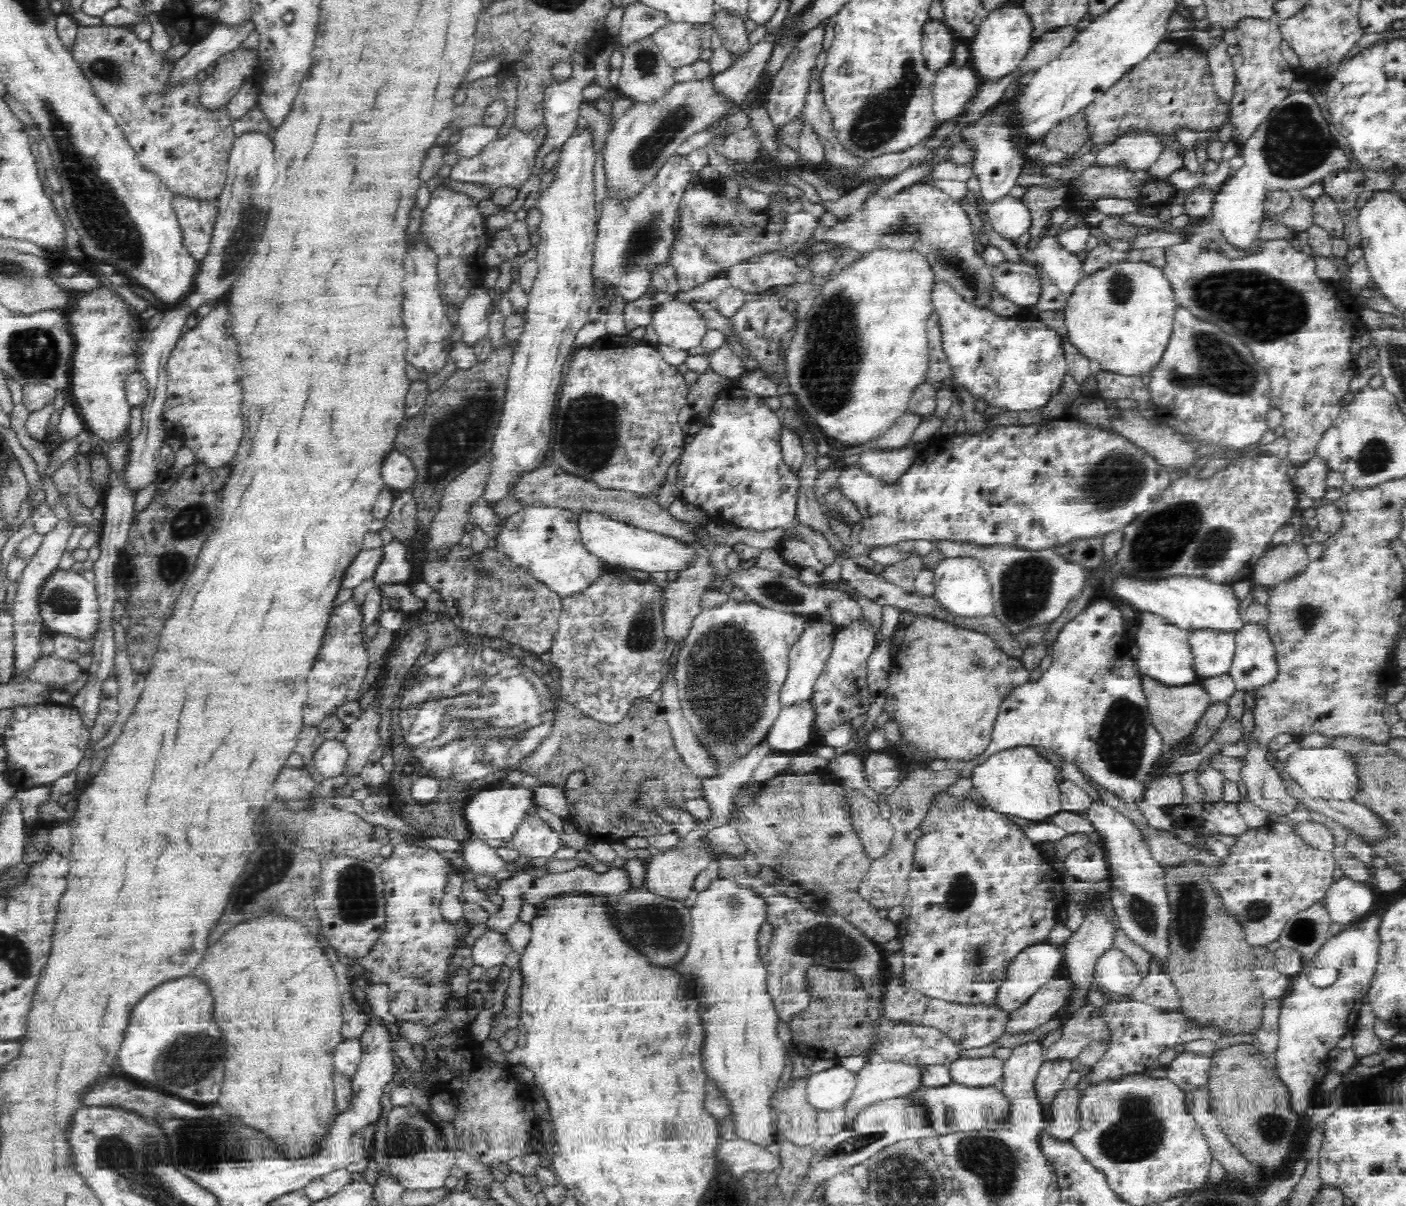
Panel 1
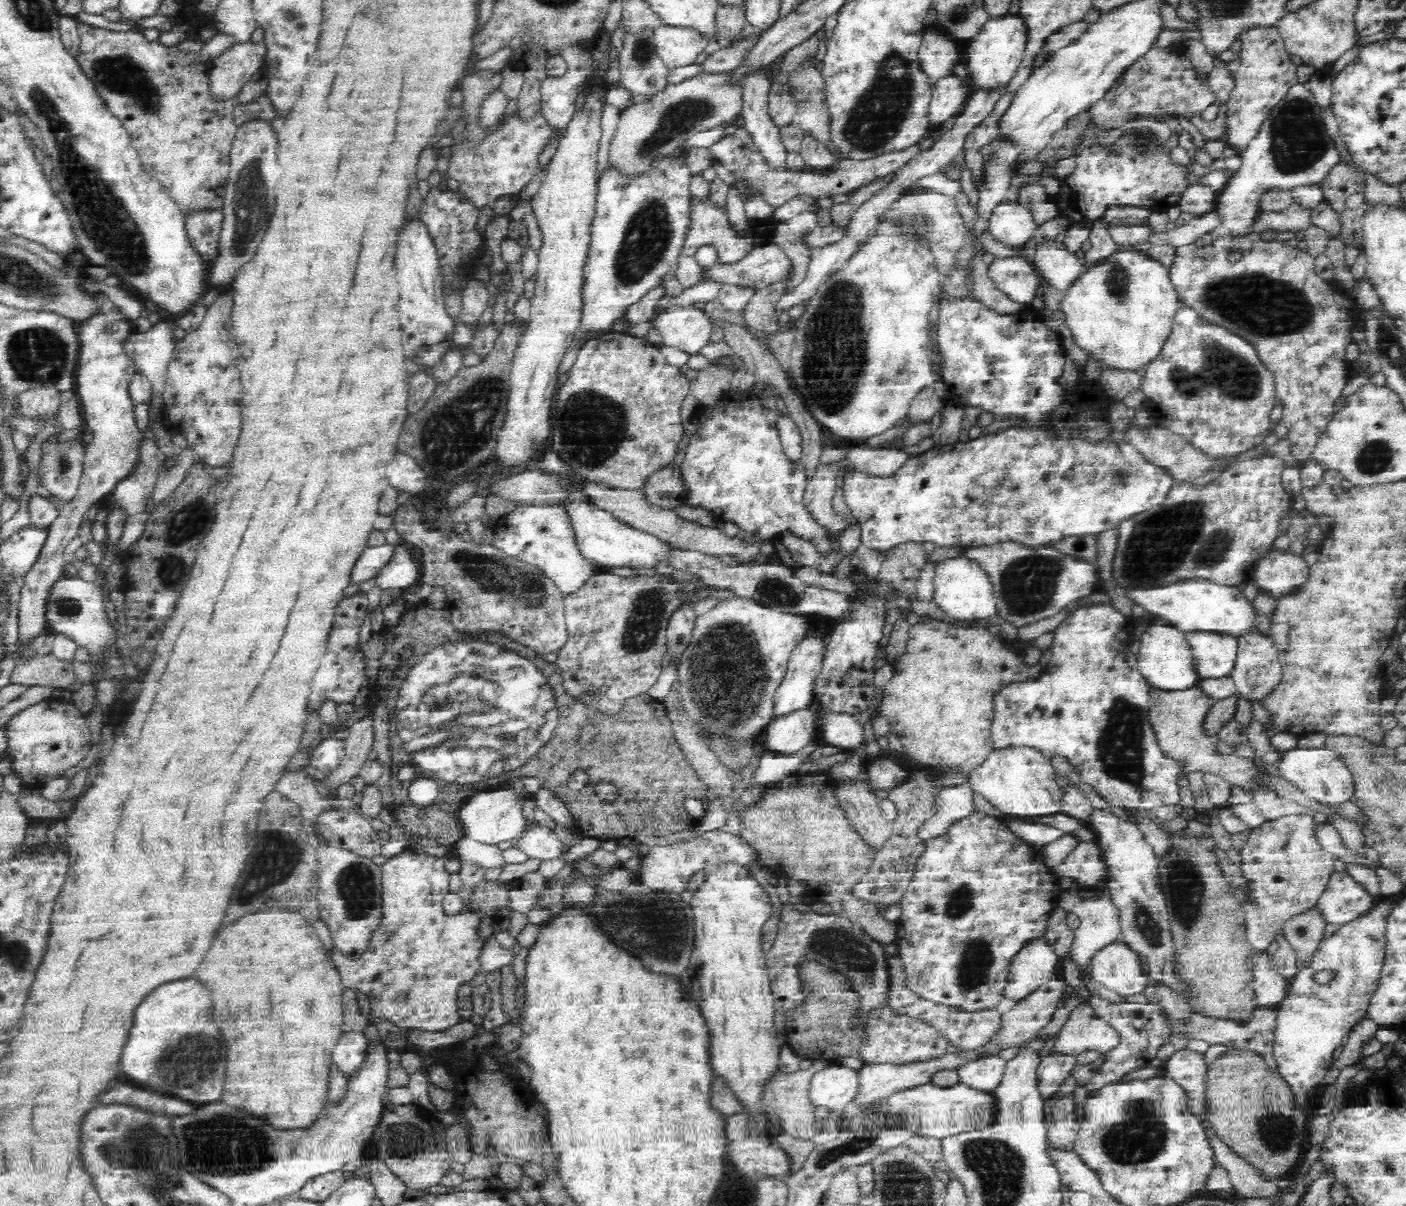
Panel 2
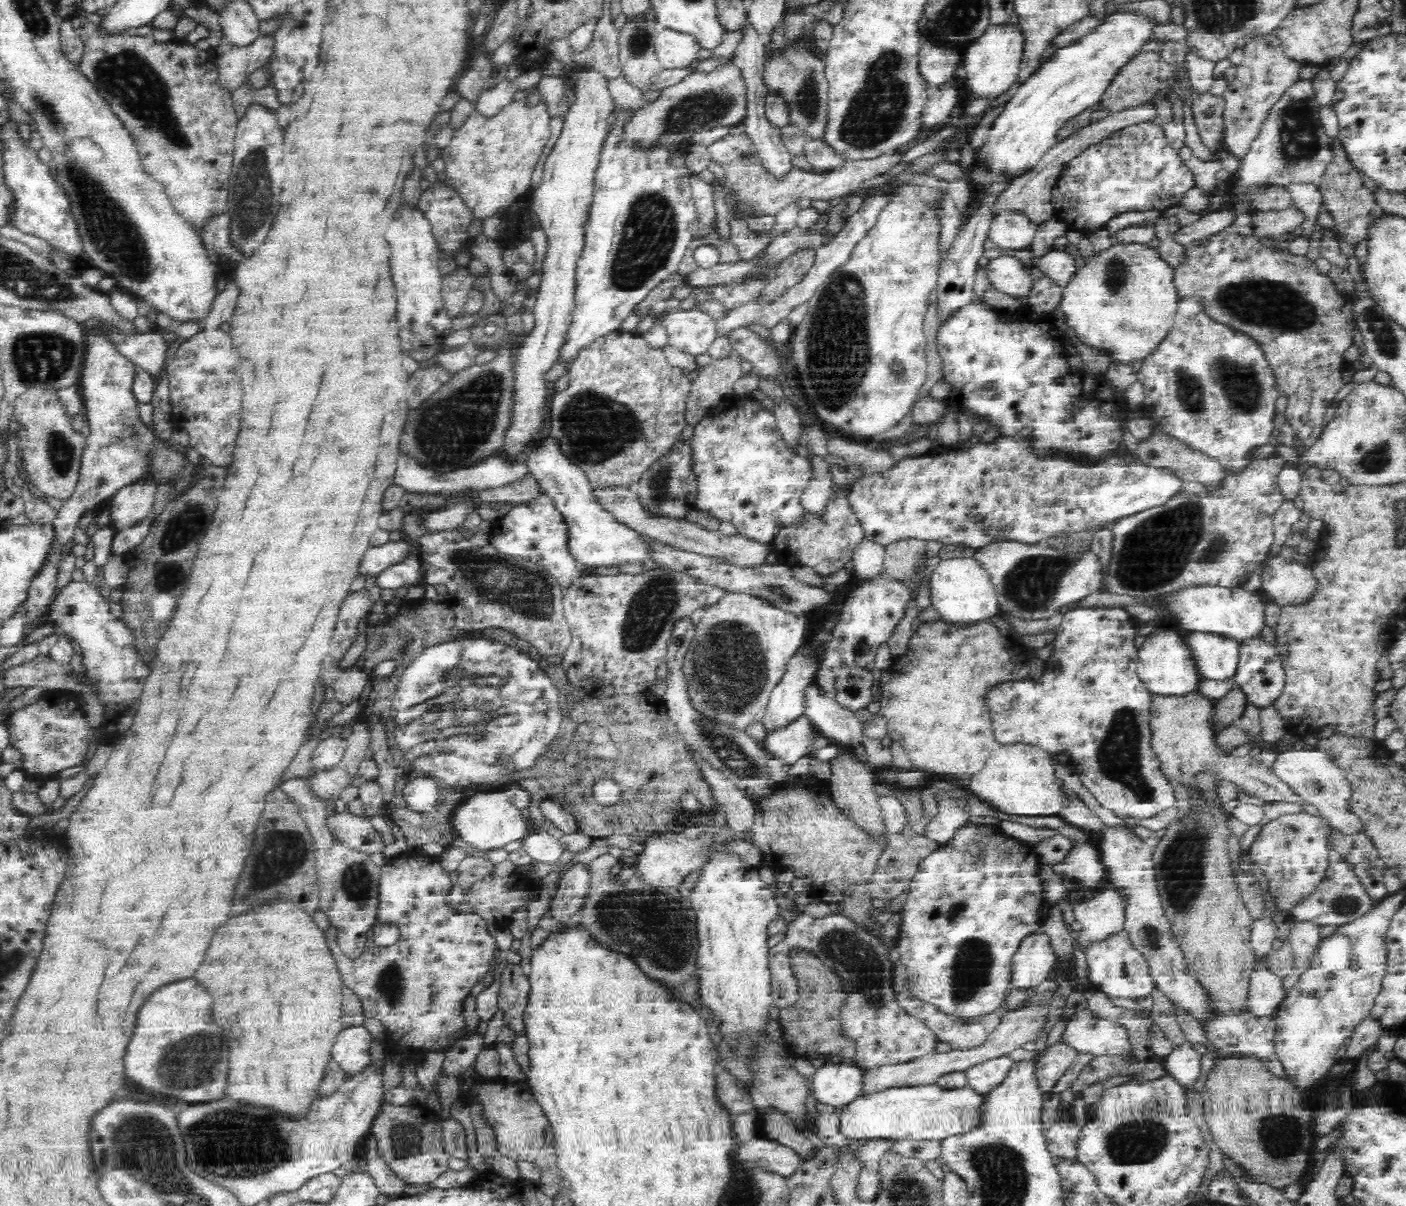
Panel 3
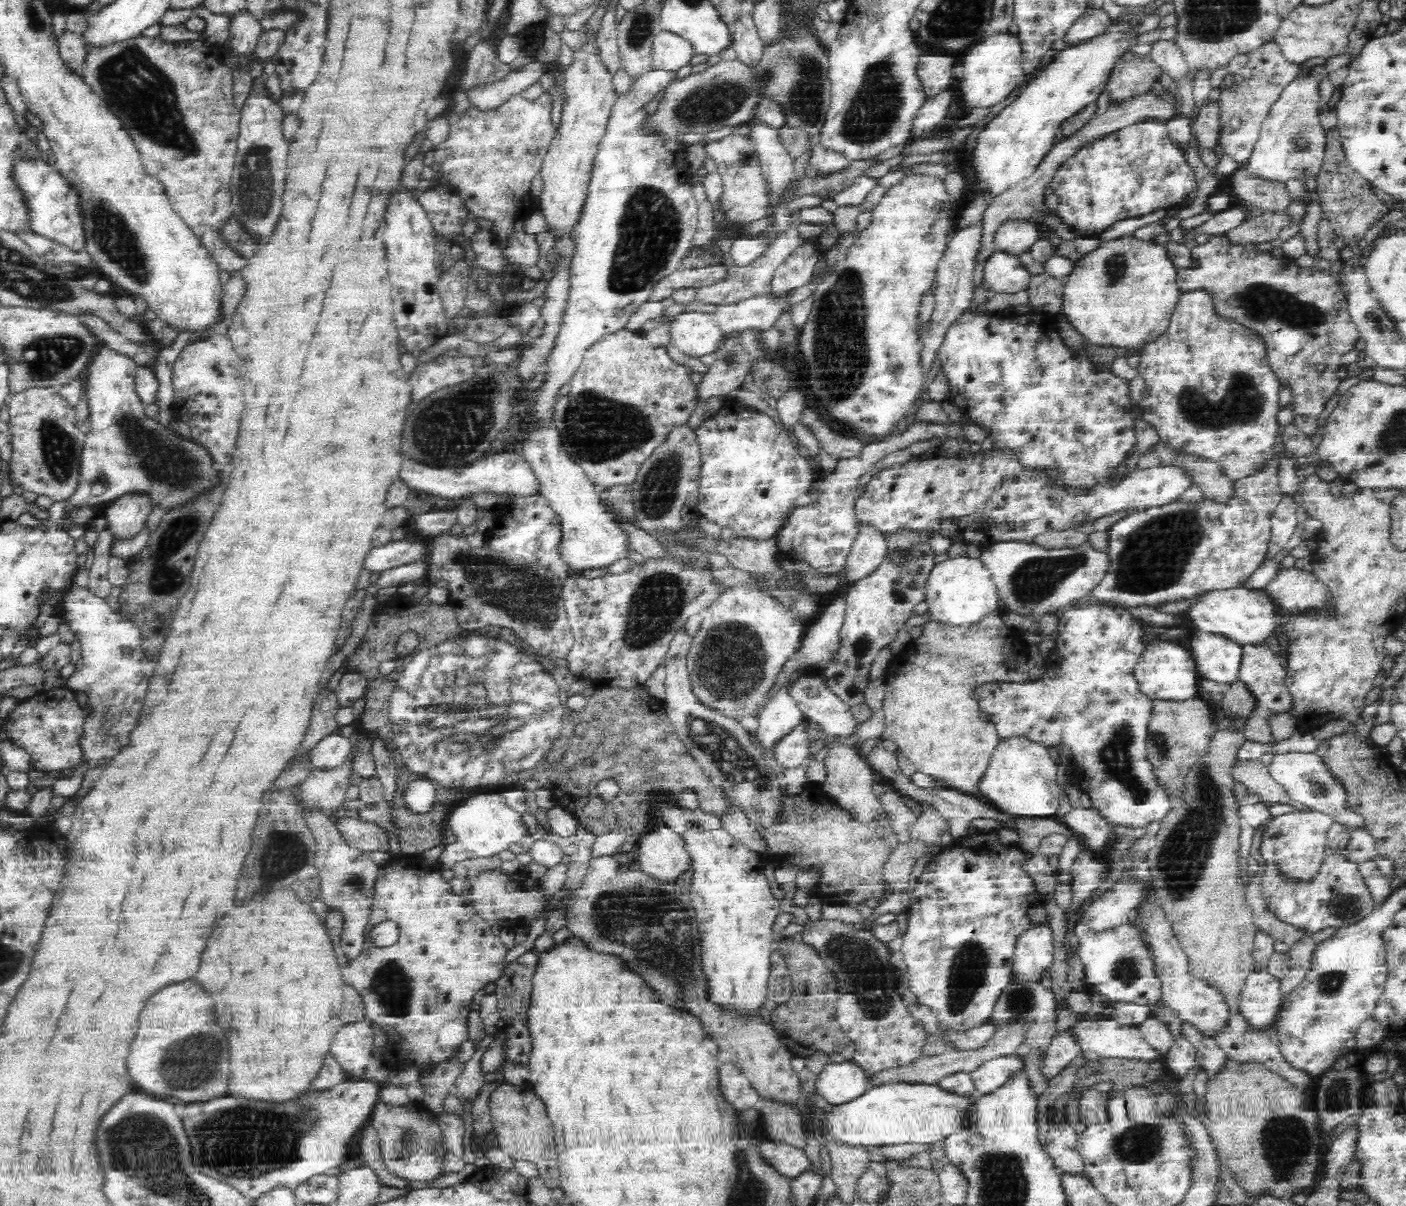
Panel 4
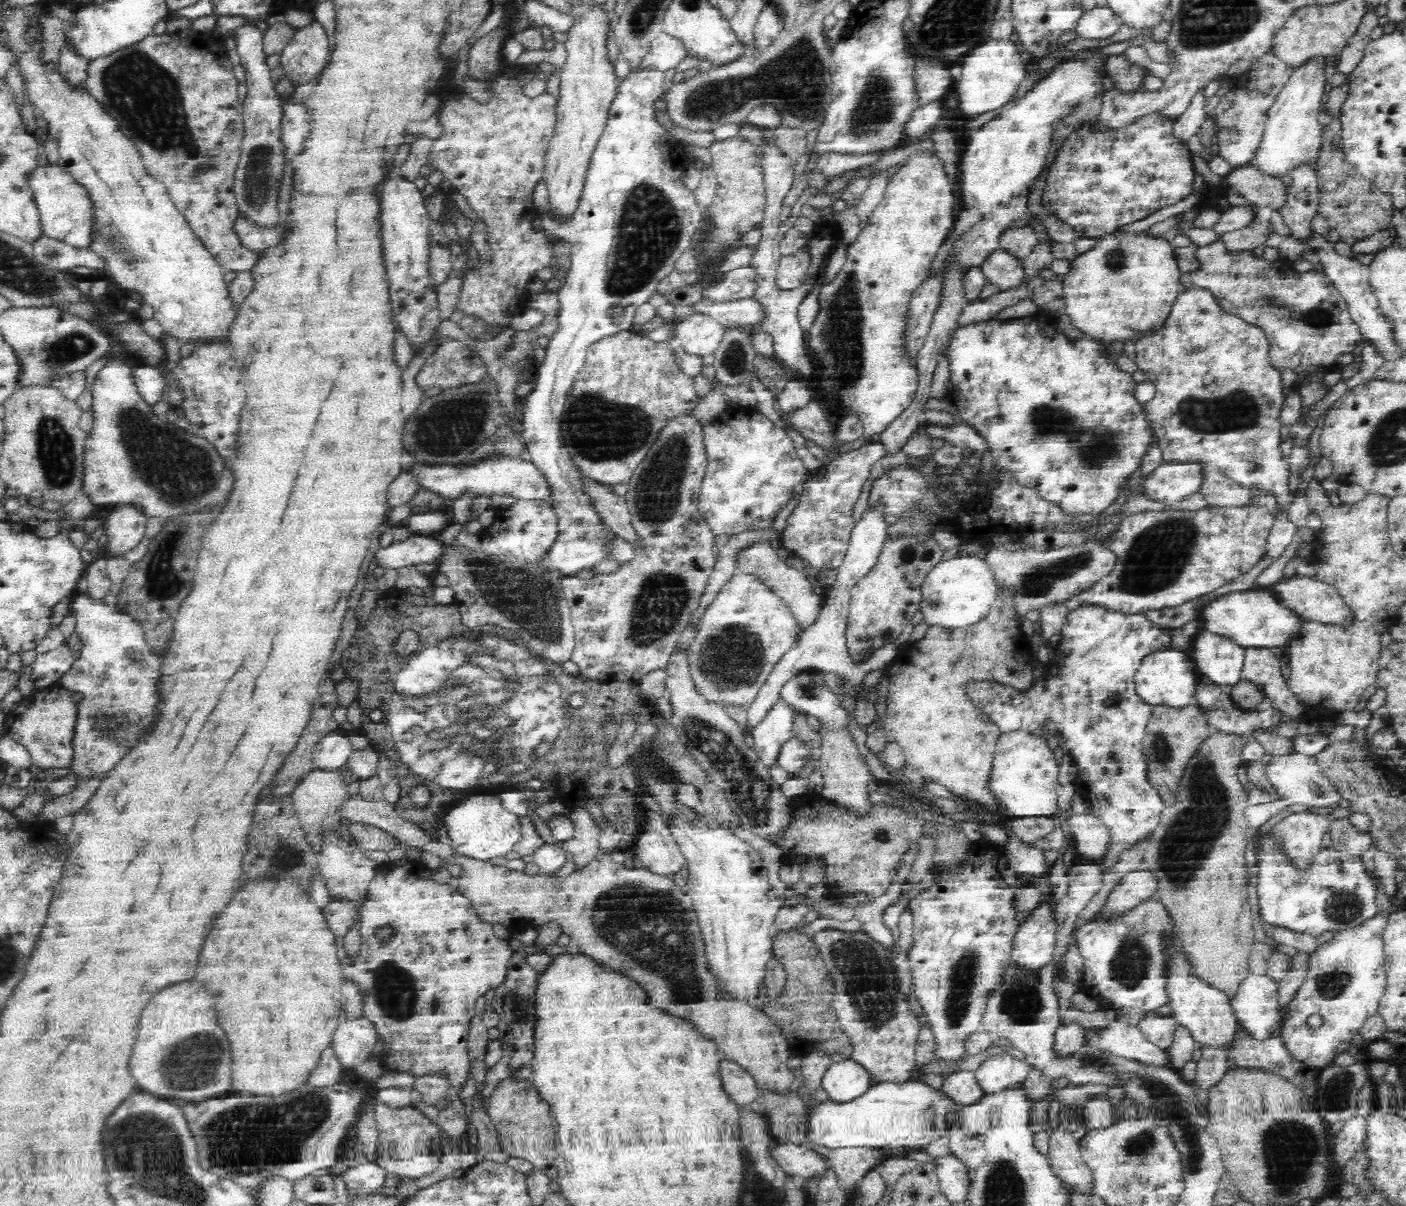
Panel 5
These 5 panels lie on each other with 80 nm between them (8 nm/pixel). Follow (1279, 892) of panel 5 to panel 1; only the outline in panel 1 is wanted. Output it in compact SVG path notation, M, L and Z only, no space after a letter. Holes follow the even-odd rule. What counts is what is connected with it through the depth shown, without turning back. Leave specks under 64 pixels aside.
M1344 876L1330 884L1323 900L1331 922L1348 926L1368 914L1374 902L1374 892L1371 887Z

